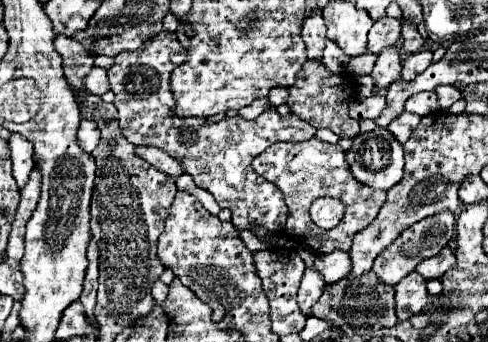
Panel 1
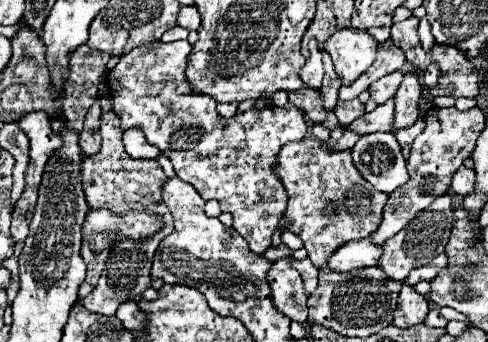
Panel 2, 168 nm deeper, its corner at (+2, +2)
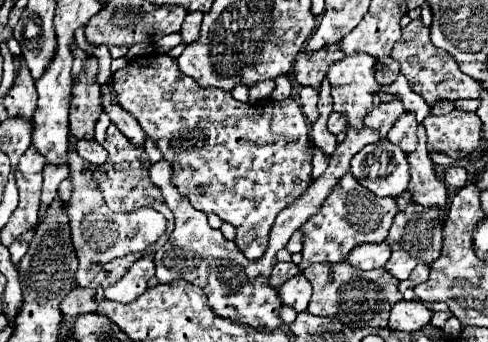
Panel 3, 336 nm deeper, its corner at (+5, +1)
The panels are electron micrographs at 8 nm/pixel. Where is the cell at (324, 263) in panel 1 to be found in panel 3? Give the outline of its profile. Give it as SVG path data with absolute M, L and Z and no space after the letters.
M365 243L349 253L349 263L359 269L379 269L391 257L391 249L387 243Z

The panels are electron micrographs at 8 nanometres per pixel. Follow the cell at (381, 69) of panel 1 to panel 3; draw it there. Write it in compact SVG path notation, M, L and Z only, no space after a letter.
M399 99L391 101L391 103L381 103L365 117L365 127L377 131L381 139L387 139L389 129L395 125L395 121L397 121L397 117L401 117L401 113L403 113L403 105Z

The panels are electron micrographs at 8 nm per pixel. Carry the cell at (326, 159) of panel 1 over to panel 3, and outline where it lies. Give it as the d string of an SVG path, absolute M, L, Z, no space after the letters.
M347 173L337 187L331 191L331 195L325 199L321 211L313 215L301 231L305 233L303 239L303 261L299 263L299 269L303 271L315 261L325 263L337 263L345 261L351 249L363 243L383 243L387 239L391 221L397 213L397 203L391 197L373 197L363 185L359 185L351 173Z

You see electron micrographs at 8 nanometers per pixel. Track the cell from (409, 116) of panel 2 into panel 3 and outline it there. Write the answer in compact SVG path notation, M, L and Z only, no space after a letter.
M403 113L403 117L393 125L387 137L393 145L401 147L401 151L411 153L417 147L417 121L413 113Z

